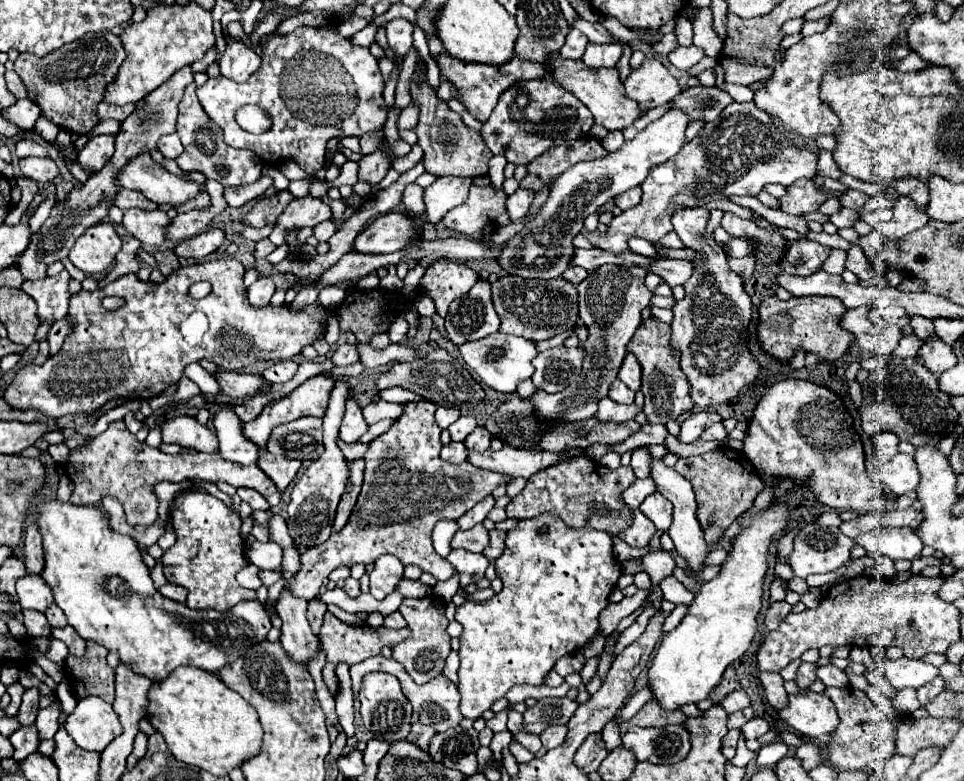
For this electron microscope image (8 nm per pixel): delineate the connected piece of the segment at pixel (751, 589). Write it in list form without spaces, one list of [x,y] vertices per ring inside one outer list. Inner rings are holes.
[[[773,501],[765,511],[741,519],[741,533],[733,537],[733,547],[721,563],[719,575],[697,589],[679,627],[663,635],[659,653],[649,669],[649,687],[663,709],[673,711],[685,703],[707,699],[711,689],[721,681],[725,667],[749,649],[757,631],[769,545],[783,533],[791,511],[791,505]]]

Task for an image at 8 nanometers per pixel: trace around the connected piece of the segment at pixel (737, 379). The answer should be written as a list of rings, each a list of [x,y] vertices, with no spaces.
[[[703,207],[683,209],[673,215],[673,227],[685,249],[695,251],[693,275],[683,285],[685,297],[673,307],[671,345],[681,349],[681,369],[691,383],[691,399],[697,409],[715,407],[737,397],[737,393],[755,383],[763,367],[747,349],[747,325],[751,323],[751,299],[743,291],[743,281],[727,265],[727,255],[713,237],[705,237],[709,213]]]

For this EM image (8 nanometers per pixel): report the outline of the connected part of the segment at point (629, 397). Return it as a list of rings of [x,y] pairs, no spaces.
[[[619,379],[613,381],[611,389],[609,389],[609,397],[615,401],[615,403],[623,403],[623,405],[631,405],[635,401],[635,393],[625,385],[621,383]]]

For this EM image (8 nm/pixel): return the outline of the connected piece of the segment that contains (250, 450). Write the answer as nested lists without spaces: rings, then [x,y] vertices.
[[[219,403],[213,415],[213,425],[219,437],[221,457],[239,465],[257,463],[257,445],[243,433],[243,423],[233,411],[235,403]]]

